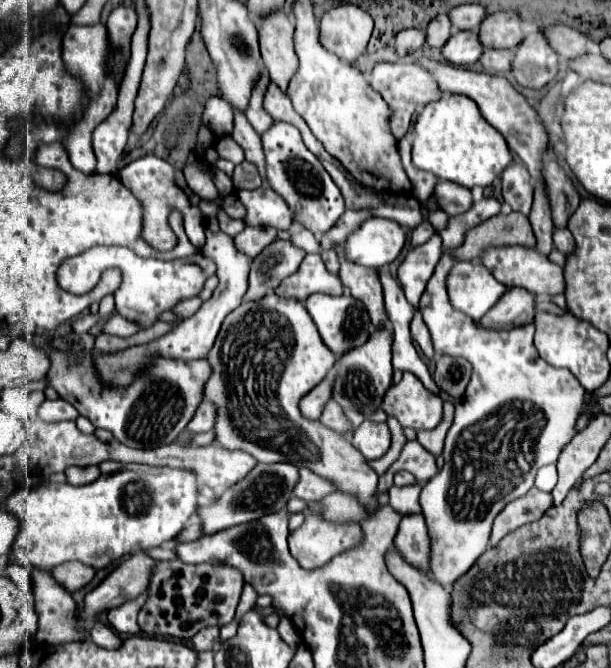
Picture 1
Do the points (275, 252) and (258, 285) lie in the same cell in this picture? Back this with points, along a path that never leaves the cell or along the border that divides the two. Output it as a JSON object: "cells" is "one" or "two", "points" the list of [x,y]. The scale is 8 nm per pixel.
{"cells":"one","points":[[264,269]]}

